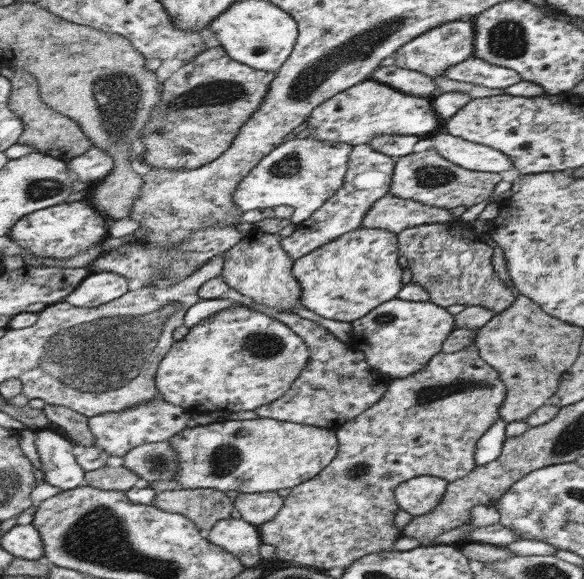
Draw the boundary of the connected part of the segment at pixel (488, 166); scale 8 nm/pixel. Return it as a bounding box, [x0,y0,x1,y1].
[431,132,512,173]

